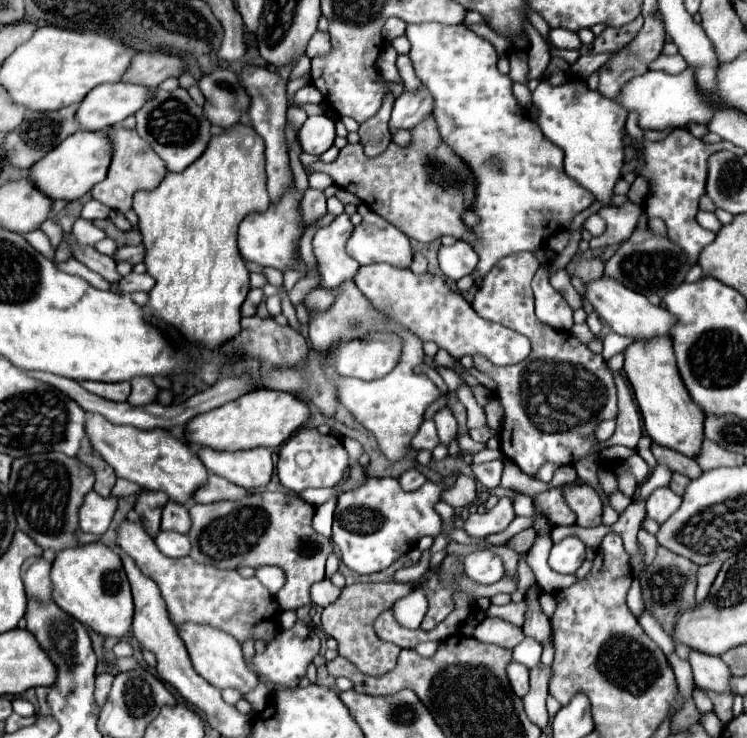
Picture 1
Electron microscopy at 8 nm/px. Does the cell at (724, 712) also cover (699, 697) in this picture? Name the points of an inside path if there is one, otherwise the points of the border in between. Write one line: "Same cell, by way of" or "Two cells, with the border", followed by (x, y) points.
Two cells, with the border (703, 690), (706, 693), (706, 696), (708, 696), (708, 698), (710, 698), (710, 700), (712, 701), (715, 713)

